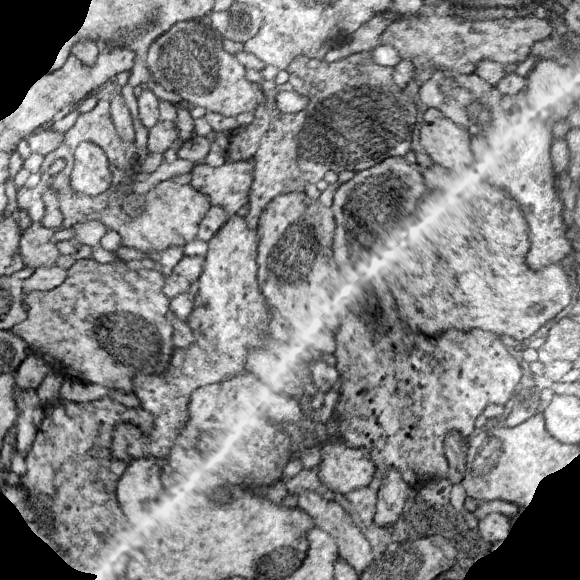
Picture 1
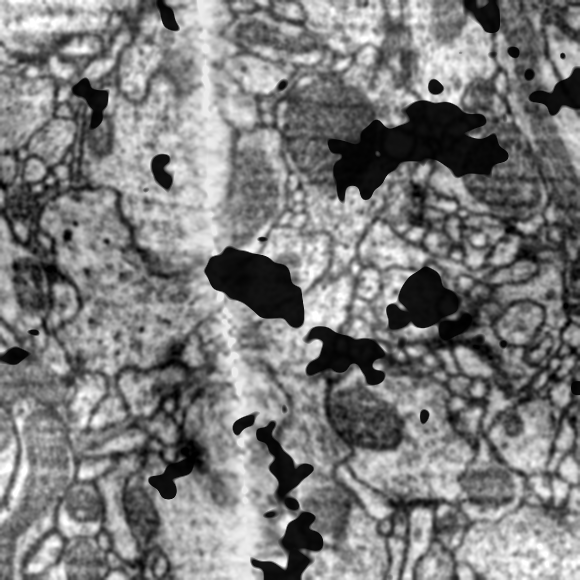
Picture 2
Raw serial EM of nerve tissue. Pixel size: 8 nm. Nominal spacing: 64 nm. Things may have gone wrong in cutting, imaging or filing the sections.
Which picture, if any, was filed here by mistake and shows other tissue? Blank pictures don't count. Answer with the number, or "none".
none

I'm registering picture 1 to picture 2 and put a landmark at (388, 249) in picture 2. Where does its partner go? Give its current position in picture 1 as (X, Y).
(219, 186)

